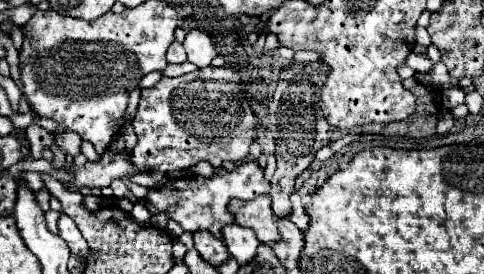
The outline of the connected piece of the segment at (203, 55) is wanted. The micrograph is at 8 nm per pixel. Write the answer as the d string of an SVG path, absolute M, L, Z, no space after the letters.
M192 29L184 39L184 49L188 53L188 61L196 63L198 67L210 65L210 61L218 55L210 37L198 29Z

